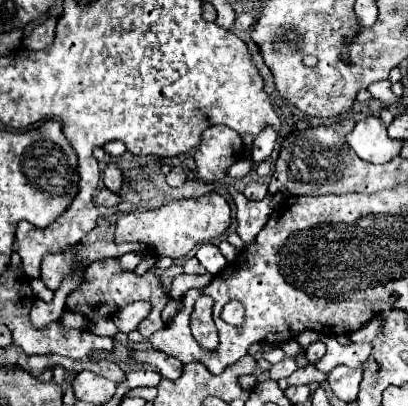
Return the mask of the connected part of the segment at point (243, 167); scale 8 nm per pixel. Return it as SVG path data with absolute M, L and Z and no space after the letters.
M241 159L239 163L233 163L233 167L229 167L229 177L245 177L251 171L251 165L251 159Z

